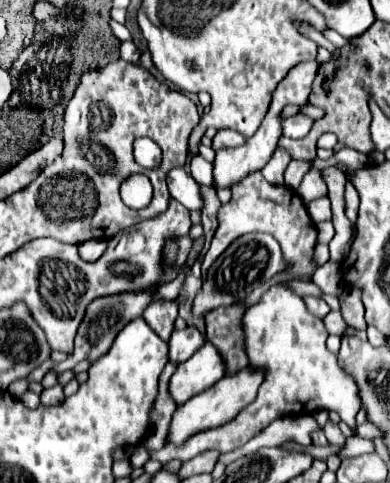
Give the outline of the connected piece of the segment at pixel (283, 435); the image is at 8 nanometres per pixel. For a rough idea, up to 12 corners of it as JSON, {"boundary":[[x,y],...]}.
{"boundary":[[312,416],[274,420],[248,444],[221,454],[226,466],[264,446],[294,440],[310,446],[310,434],[320,430]]}

